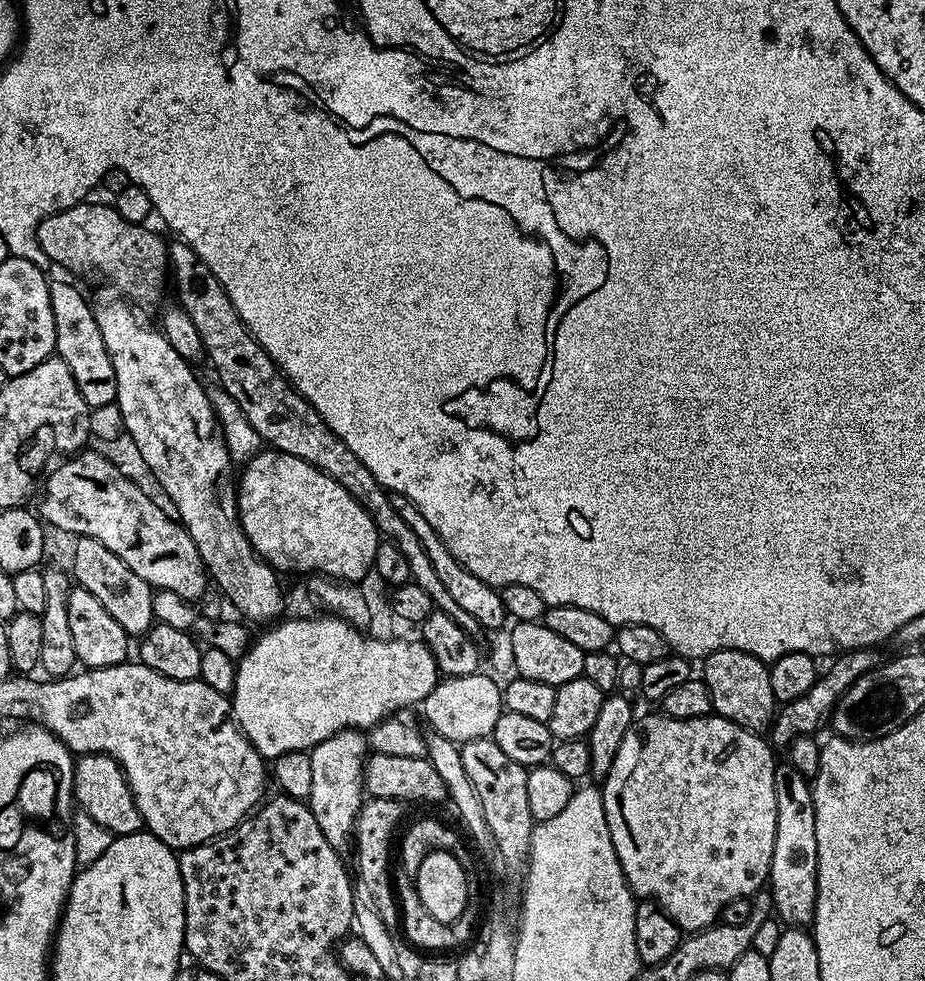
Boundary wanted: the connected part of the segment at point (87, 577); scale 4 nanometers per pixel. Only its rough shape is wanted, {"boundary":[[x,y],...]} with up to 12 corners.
{"boundary":[[102,542],[72,548],[75,583],[129,638],[157,615],[153,588]]}

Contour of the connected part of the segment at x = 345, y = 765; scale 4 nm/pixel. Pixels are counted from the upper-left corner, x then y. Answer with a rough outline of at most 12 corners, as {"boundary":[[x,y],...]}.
{"boundary":[[351,726],[308,752],[307,803],[336,852],[351,847],[370,745]]}

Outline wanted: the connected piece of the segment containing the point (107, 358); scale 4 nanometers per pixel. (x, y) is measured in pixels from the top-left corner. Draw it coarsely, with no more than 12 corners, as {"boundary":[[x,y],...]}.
{"boundary":[[48,289],[55,355],[89,409],[115,405],[118,382],[90,300]]}

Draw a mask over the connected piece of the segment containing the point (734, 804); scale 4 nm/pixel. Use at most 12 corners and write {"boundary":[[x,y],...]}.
{"boundary":[[709,714],[629,730],[602,780],[636,898],[685,933],[756,895],[773,745]]}

